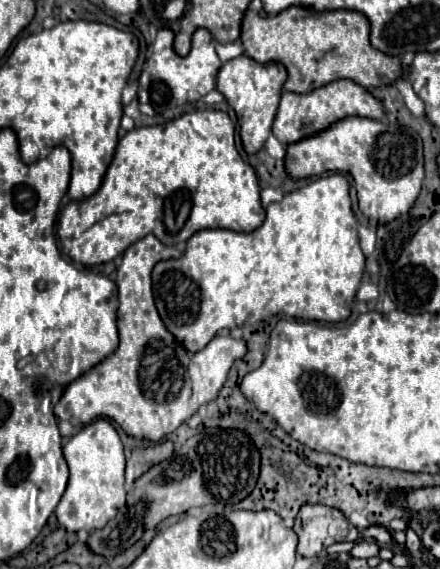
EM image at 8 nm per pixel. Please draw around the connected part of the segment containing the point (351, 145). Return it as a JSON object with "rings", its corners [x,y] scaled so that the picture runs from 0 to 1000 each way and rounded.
{"rings":[[[784,206],[743,227],[652,255],[648,301],[666,315],[698,315],[743,301],[793,304],[807,318],[816,367],[857,392],[889,388],[934,367],[961,325],[961,255],[957,241],[875,209]]]}

